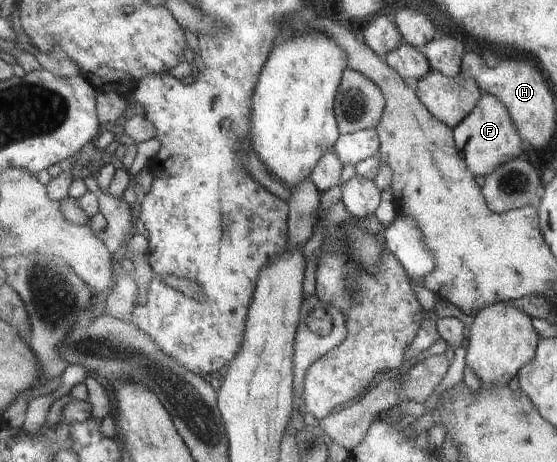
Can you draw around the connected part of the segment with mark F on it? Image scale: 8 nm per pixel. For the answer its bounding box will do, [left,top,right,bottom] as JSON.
[453,94,525,177]

